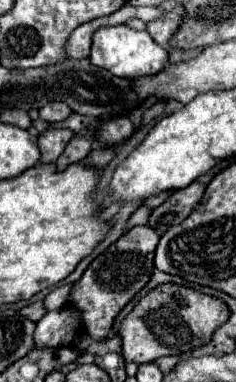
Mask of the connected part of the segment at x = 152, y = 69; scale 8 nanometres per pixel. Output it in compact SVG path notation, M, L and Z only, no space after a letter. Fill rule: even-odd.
M126 24L120 26L102 26L92 36L92 52L90 62L98 68L104 68L112 72L114 76L124 78L136 78L136 76L152 76L158 74L164 68L164 62L168 60L168 52L158 46L146 30L130 30Z

